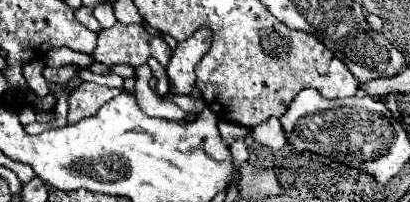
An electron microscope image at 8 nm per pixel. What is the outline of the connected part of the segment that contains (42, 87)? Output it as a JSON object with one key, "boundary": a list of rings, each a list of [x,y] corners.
{"boundary":[[[43,59],[29,61],[29,63],[23,65],[23,77],[27,79],[29,89],[31,89],[35,95],[39,95],[39,97],[43,97],[43,95],[49,93],[47,81],[45,81],[45,77],[43,77],[43,69],[45,69],[45,67],[47,67],[47,65],[45,65]]]}

